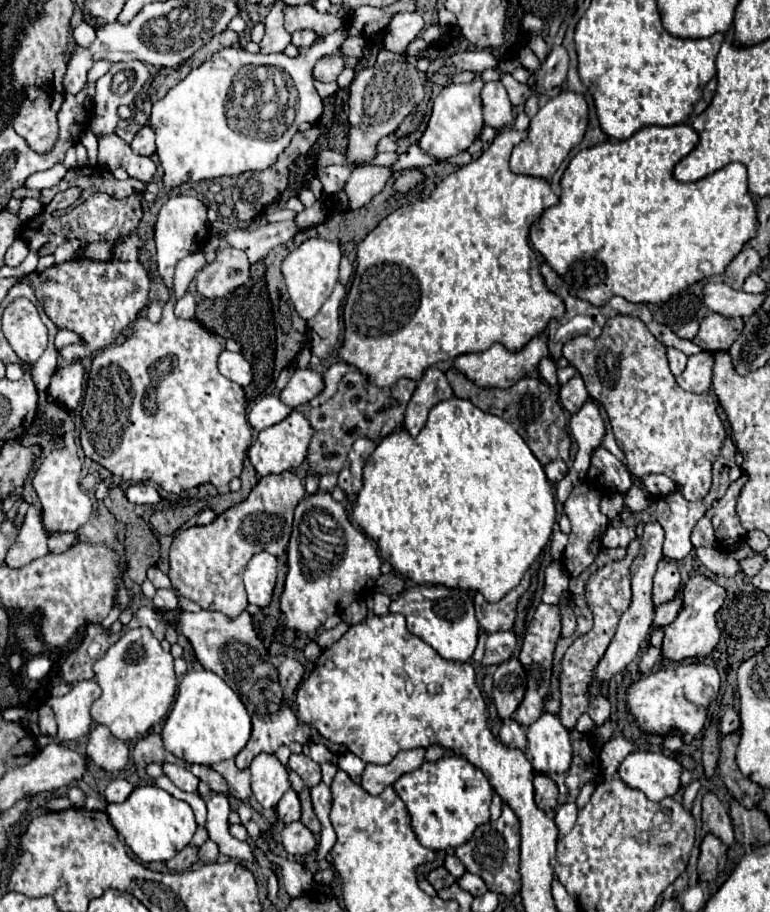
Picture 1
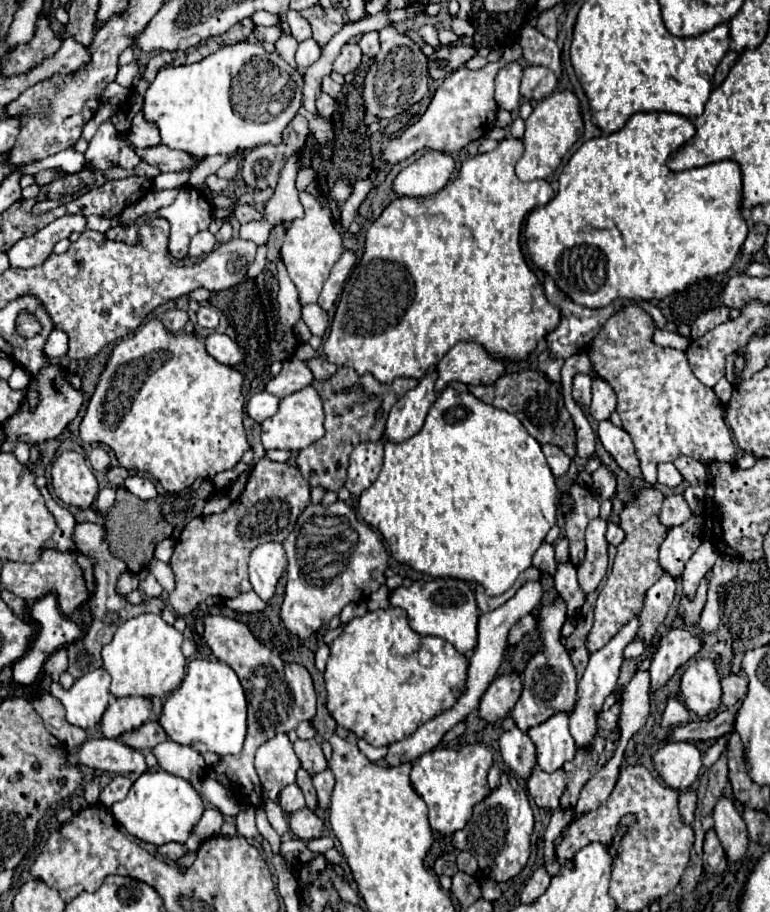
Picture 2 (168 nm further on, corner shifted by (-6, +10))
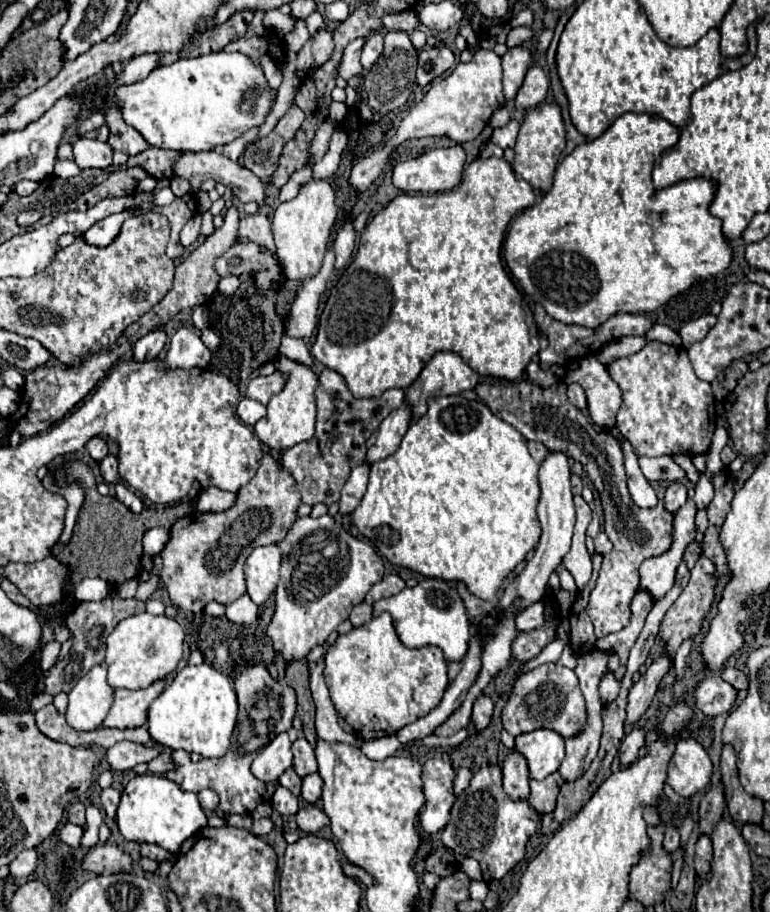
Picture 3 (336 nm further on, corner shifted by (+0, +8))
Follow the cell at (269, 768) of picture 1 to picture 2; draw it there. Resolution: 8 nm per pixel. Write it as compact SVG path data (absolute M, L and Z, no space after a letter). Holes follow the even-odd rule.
M276 733L262 743L256 751L256 773L262 783L262 791L276 801L278 793L296 781L300 759L296 757L286 733Z

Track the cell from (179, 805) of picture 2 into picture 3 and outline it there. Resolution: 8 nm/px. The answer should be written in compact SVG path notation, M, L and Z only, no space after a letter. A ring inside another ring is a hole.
M144 773L128 781L118 805L116 823L128 841L156 843L170 853L178 853L180 845L190 839L198 829L206 827L206 815L198 803L196 793L182 791L174 781L164 775Z

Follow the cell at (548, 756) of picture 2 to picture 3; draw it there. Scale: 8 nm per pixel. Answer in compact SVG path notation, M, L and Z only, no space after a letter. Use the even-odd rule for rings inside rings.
M538 729L516 737L514 749L524 755L532 779L544 779L558 769L564 757L564 739L550 731Z

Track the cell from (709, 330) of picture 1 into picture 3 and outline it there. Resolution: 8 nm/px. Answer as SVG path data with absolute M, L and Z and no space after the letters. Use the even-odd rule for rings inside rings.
M704 315L704 317L696 319L696 321L686 323L686 325L678 331L680 337L682 337L682 345L684 345L684 347L690 347L690 345L702 341L714 323L716 323L716 317L714 317L714 315Z

